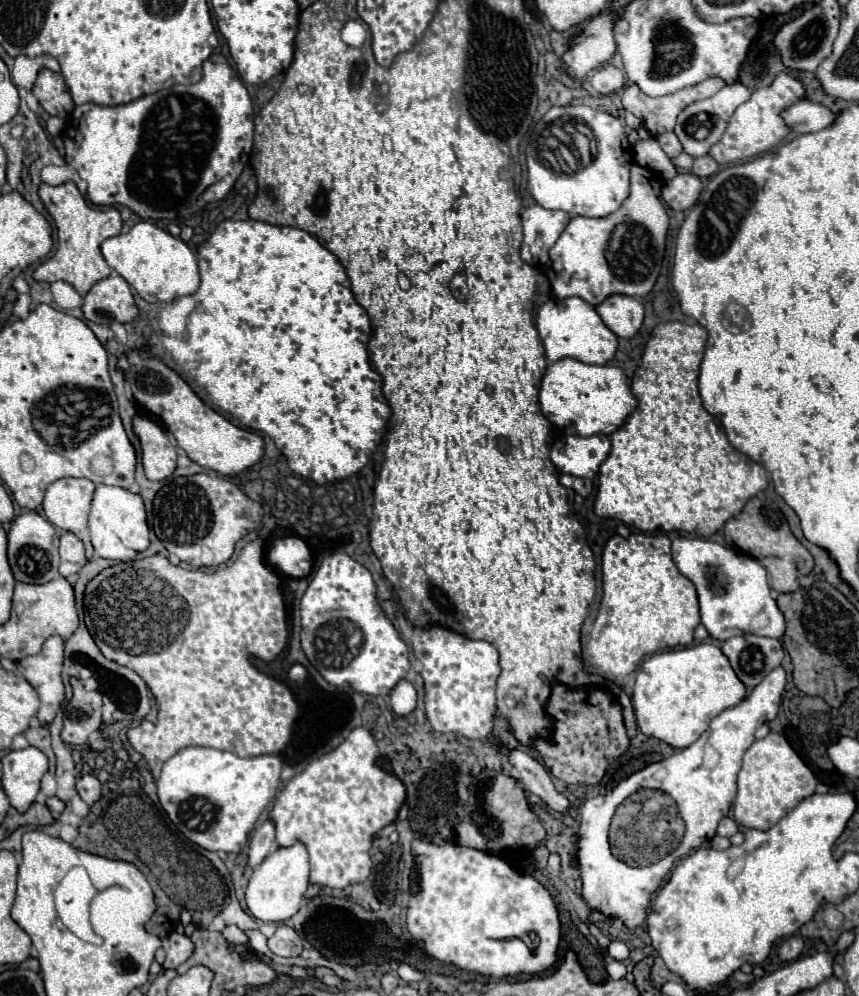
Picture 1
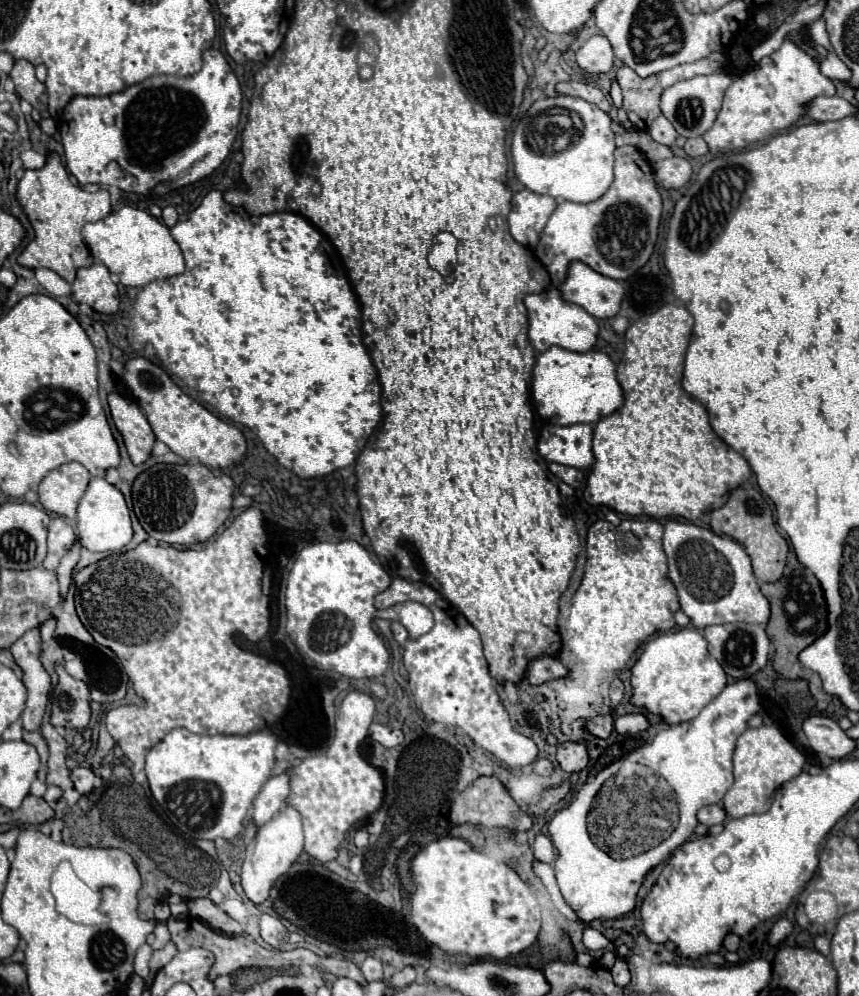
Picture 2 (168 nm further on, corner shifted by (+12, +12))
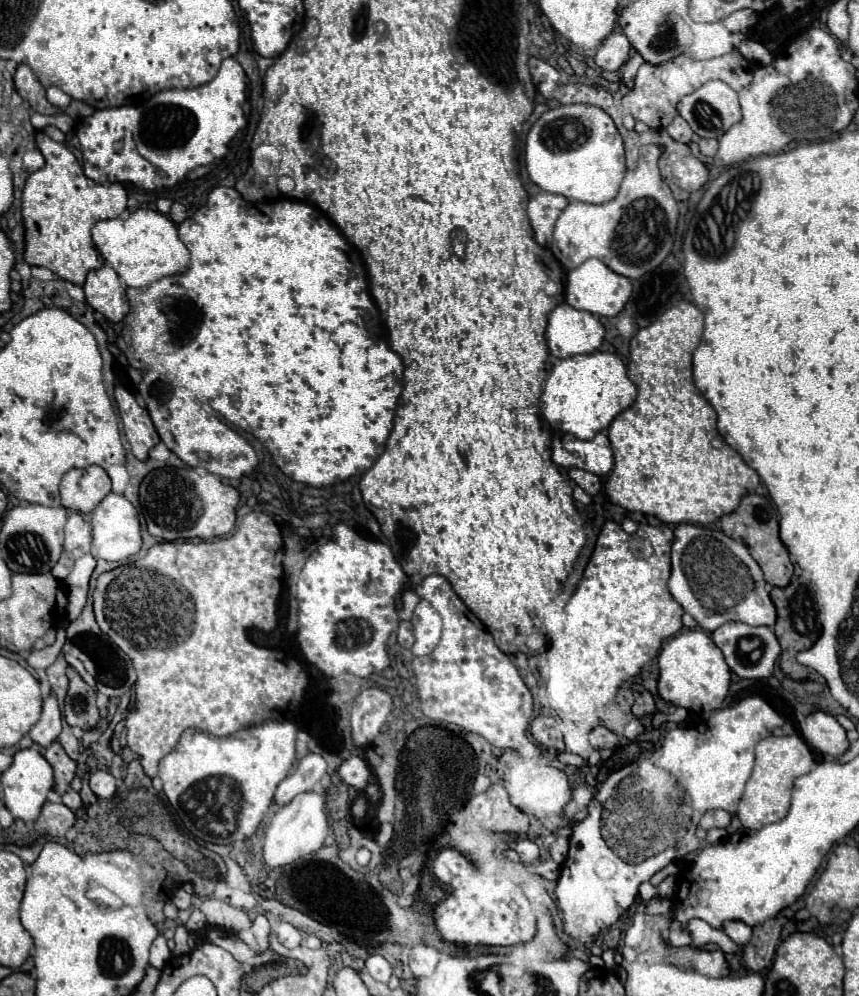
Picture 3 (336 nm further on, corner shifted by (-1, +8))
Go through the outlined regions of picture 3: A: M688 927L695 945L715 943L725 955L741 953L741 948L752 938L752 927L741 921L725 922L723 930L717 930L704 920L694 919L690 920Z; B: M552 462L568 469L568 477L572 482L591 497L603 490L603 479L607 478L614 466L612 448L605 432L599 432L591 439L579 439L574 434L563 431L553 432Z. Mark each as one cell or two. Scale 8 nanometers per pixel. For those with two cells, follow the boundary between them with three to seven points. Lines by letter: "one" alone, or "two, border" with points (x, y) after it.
A: two, border (722, 931), (732, 940), (740, 948)
B: two, border (568, 469), (571, 467), (586, 469), (603, 478)

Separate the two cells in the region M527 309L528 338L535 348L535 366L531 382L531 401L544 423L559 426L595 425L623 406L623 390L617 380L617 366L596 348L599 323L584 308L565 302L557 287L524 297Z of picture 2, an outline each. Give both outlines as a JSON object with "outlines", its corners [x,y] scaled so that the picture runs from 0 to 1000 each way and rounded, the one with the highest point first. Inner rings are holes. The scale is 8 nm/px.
{"outlines":[[[[639,288],[630,294],[614,295],[610,298],[614,310],[616,331],[615,339],[624,354],[634,353],[641,347],[652,347],[665,353],[685,353],[694,349],[697,338],[697,324],[680,309],[658,303],[648,288]]],[[[641,347],[634,353],[624,354],[618,403],[626,422],[633,420],[631,424],[651,428],[676,425],[693,427],[704,418],[717,414],[726,404],[717,371],[714,361],[696,349],[674,354]]]]}

